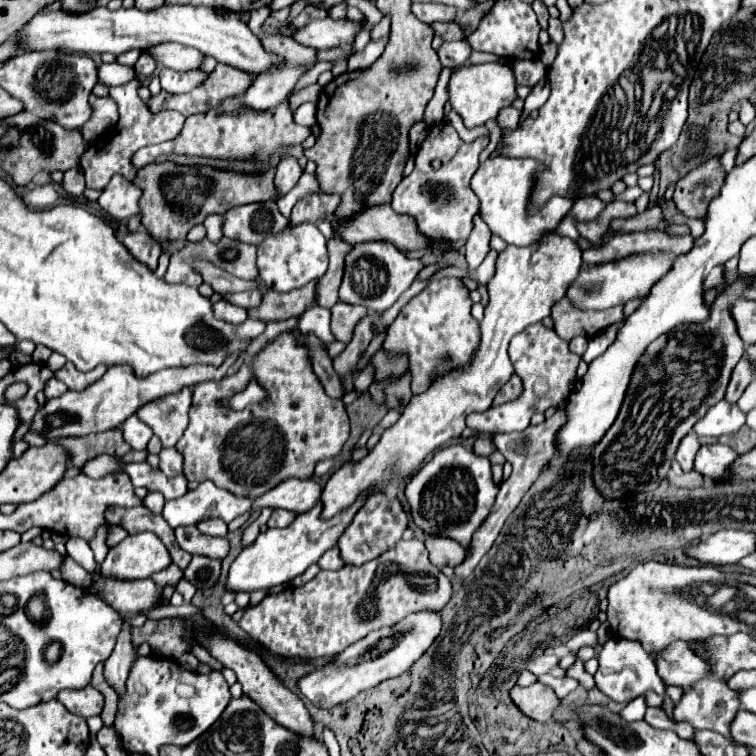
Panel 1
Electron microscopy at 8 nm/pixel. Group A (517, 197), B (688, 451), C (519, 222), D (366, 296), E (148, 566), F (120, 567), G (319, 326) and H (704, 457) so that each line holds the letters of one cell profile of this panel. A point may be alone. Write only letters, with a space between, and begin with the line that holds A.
A C
B
D
E F
G
H

